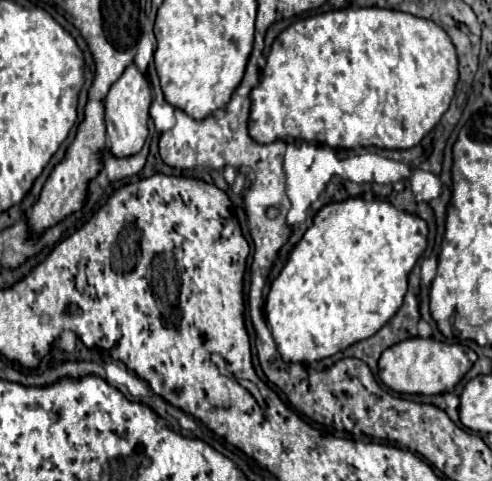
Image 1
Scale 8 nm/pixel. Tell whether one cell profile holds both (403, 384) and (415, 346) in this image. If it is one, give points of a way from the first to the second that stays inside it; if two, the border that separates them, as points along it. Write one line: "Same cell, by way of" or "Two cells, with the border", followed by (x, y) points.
Same cell, by way of (407, 361)

